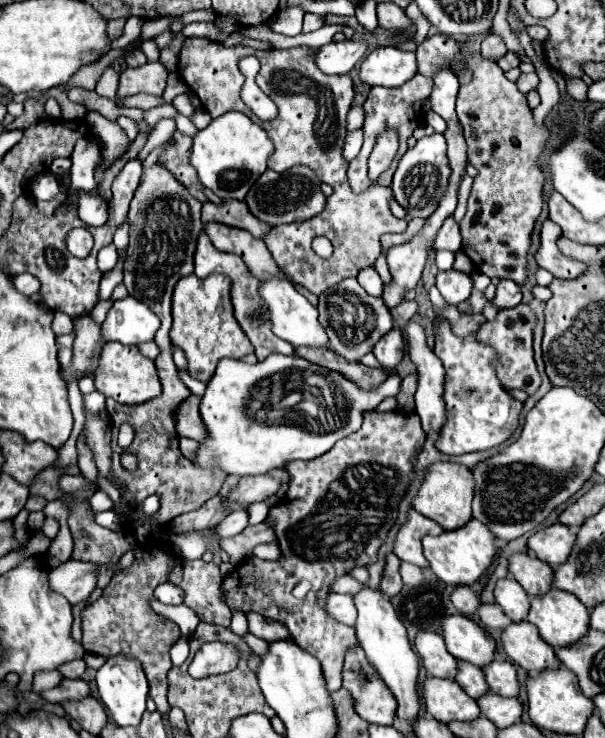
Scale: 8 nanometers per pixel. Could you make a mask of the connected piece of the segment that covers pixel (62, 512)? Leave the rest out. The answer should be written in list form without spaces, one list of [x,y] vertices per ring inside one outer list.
[[[50,501],[46,507],[44,507],[44,515],[46,517],[54,517],[60,521],[60,527],[66,525],[66,519],[68,519],[68,505],[62,503],[62,501]]]

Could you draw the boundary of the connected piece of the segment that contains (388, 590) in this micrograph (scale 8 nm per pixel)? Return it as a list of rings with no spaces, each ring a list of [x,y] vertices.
[[[388,555],[386,559],[386,569],[384,569],[384,577],[380,583],[380,589],[384,595],[392,597],[398,595],[402,589],[402,579],[400,579],[400,559],[396,555]]]

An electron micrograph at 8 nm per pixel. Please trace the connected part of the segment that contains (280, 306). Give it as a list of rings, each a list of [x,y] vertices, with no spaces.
[[[284,279],[262,281],[260,295],[268,303],[272,329],[280,339],[292,343],[294,347],[326,347],[328,345],[328,335],[318,321],[316,307],[312,307],[308,303],[308,299],[294,289],[294,285],[290,281],[284,281]]]

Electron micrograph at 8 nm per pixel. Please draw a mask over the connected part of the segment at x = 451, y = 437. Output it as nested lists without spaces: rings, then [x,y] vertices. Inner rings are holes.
[[[448,321],[438,323],[438,337],[434,353],[446,369],[444,401],[448,421],[438,433],[436,447],[448,455],[464,455],[472,451],[486,451],[502,445],[518,427],[518,415],[522,403],[508,395],[496,377],[496,353],[492,347],[484,347],[476,337],[456,337]]]

